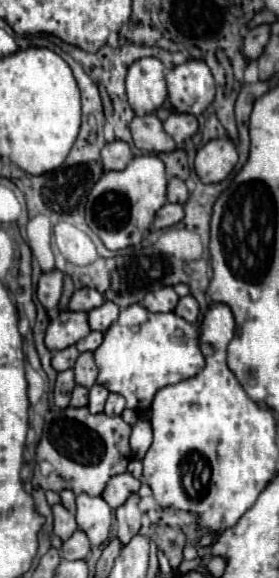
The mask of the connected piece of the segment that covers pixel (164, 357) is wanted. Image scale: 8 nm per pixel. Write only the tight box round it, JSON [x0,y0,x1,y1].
[94,303,206,415]

